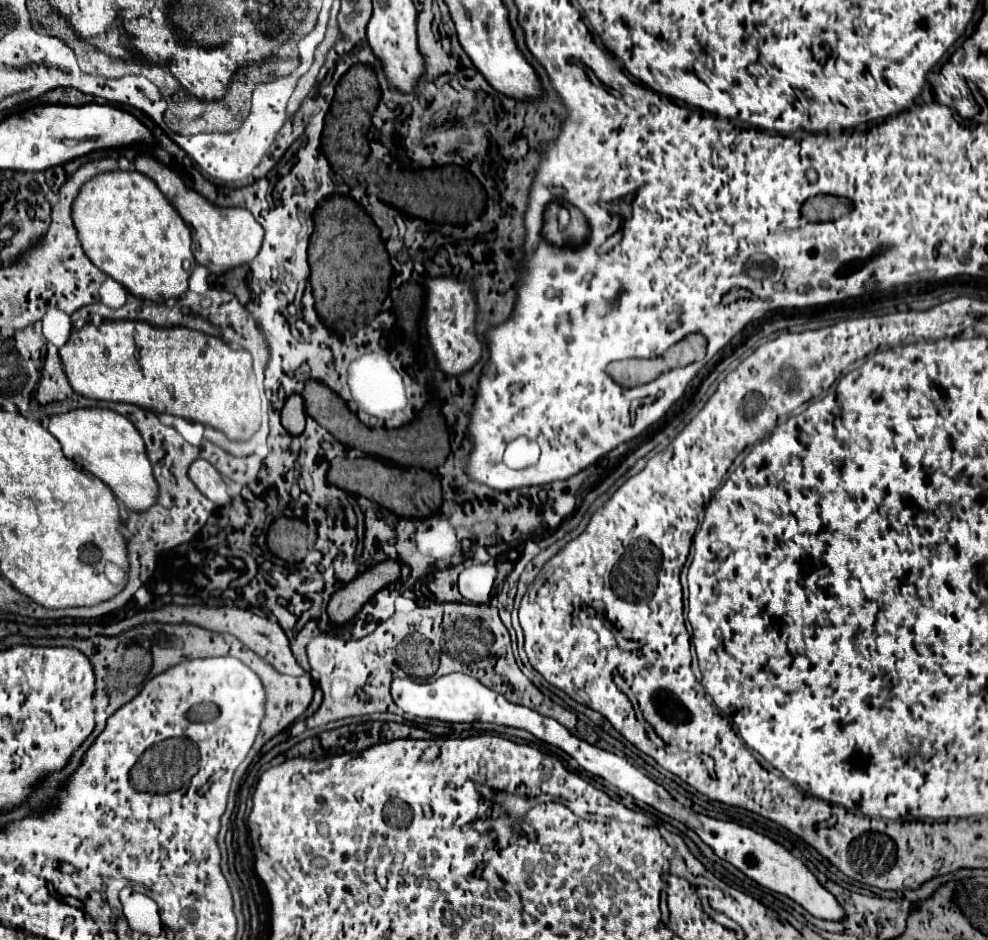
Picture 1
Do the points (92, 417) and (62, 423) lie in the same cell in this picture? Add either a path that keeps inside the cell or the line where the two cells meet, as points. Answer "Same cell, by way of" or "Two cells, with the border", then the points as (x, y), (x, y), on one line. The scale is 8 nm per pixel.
Same cell, by way of (78, 429)

